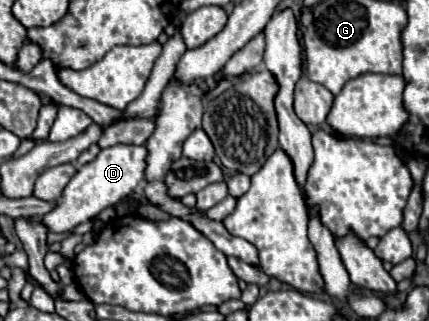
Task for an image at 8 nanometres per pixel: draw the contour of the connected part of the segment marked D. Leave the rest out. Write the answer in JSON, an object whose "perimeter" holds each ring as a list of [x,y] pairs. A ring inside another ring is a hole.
{"perimeter":[[[112,146],[100,150],[100,154],[86,166],[82,166],[76,176],[68,182],[62,198],[58,200],[56,210],[42,216],[42,222],[50,232],[70,232],[74,226],[96,218],[104,208],[114,206],[126,194],[130,194],[146,174],[146,146]]]}

